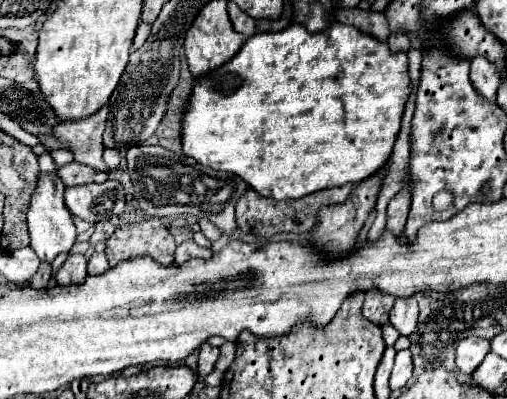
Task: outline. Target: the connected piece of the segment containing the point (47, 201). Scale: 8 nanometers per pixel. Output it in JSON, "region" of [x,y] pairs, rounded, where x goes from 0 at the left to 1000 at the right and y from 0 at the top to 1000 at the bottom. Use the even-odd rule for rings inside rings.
{"region":[[[77,434],[73,469],[69,469],[61,509],[57,509],[53,564],[57,564],[57,589],[61,589],[61,624],[77,639],[81,654],[101,659],[116,634],[136,629],[148,609],[152,584],[148,584],[144,544],[124,509],[124,479],[128,479],[128,464],[112,444],[112,434]]]}

